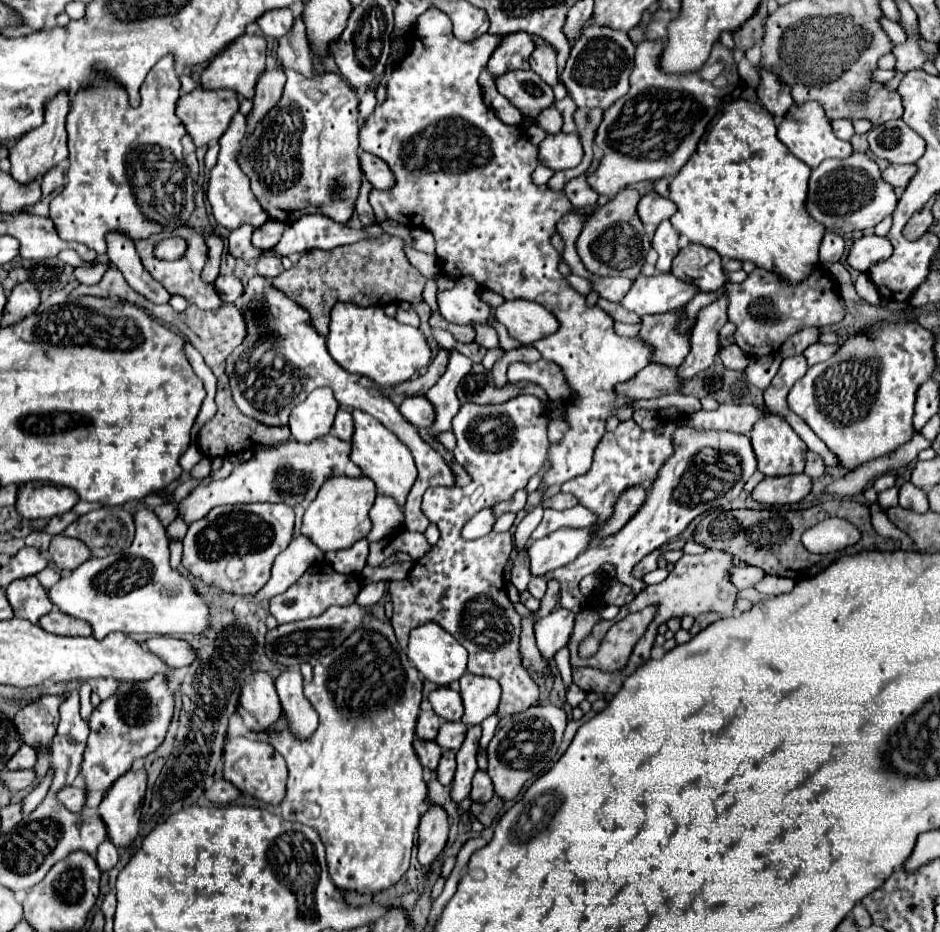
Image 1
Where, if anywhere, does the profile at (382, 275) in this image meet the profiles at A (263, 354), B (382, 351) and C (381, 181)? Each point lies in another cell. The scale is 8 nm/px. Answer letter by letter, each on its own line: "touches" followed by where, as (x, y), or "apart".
A: touches (300, 306)
B: touches (350, 302)
C: apart

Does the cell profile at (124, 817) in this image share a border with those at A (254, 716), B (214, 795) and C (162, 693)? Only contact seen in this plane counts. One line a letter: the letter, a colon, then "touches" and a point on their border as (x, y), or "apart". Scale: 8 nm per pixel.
A: apart
B: apart
C: touches (118, 777)

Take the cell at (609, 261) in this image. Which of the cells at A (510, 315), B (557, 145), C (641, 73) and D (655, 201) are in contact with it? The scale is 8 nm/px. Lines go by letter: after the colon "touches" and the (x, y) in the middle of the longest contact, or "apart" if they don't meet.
A: apart
B: apart
C: touches (621, 190)
D: touches (637, 212)

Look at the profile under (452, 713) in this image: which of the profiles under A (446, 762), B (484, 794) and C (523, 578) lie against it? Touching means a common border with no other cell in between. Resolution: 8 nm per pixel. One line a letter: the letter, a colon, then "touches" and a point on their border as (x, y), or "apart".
A: apart
B: apart
C: apart

